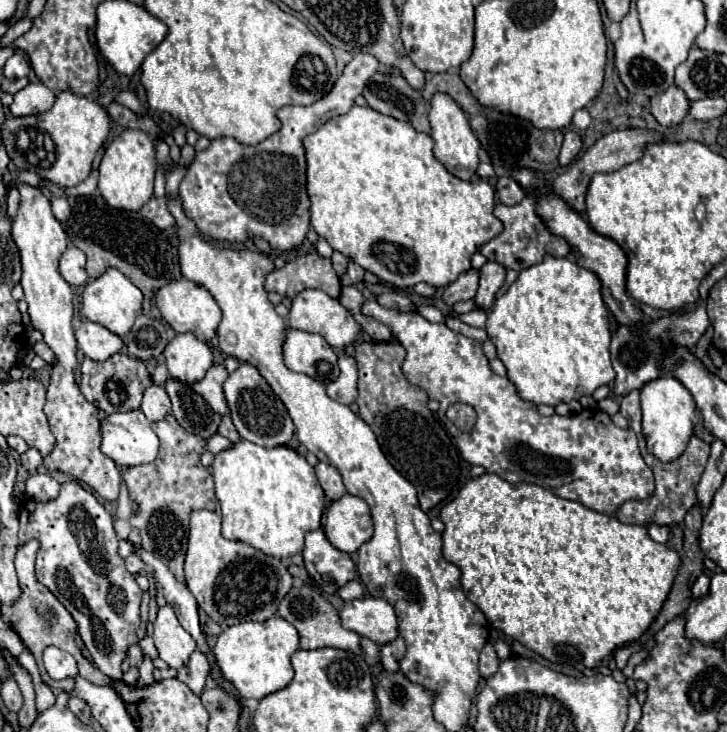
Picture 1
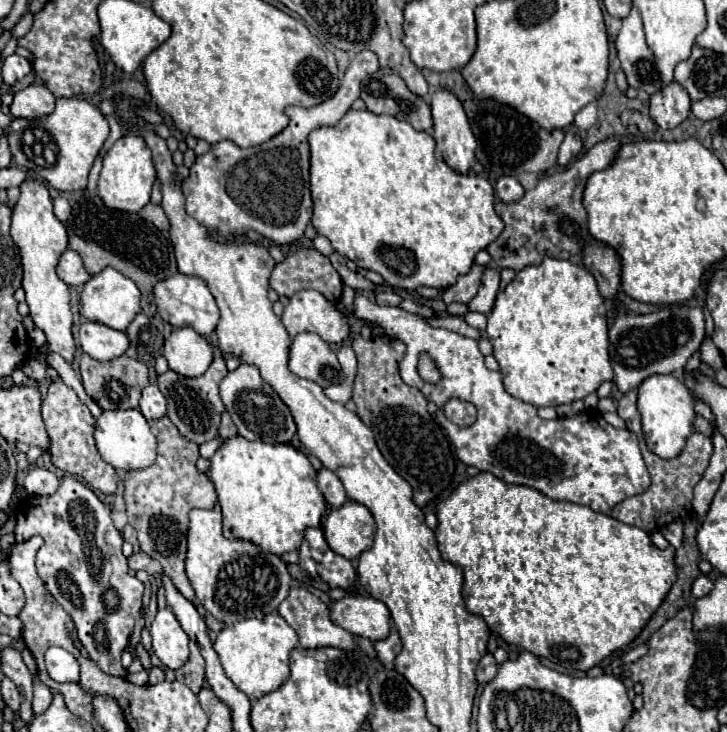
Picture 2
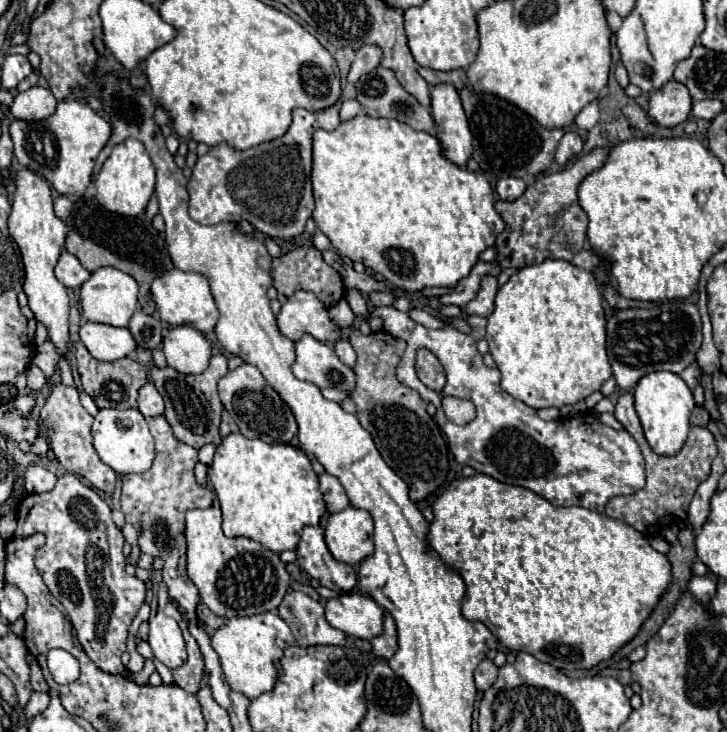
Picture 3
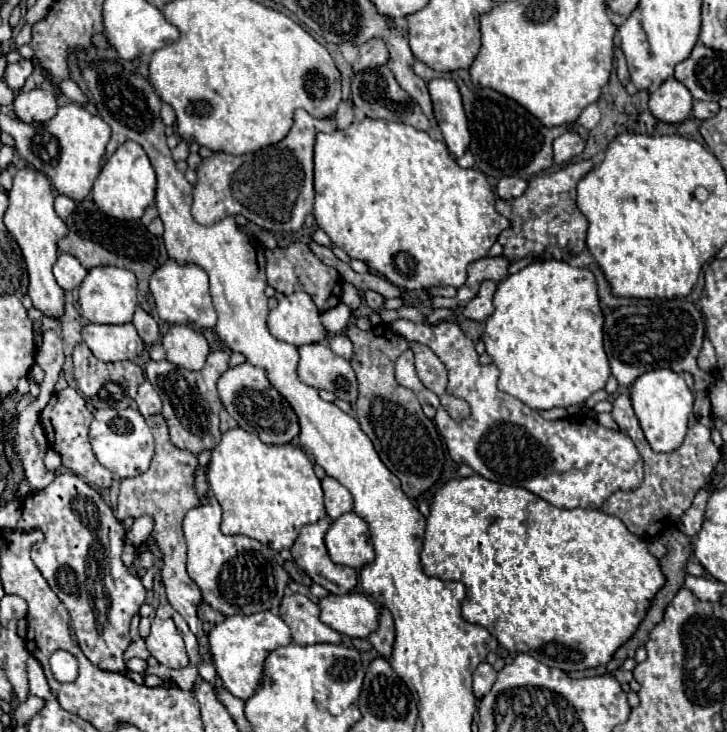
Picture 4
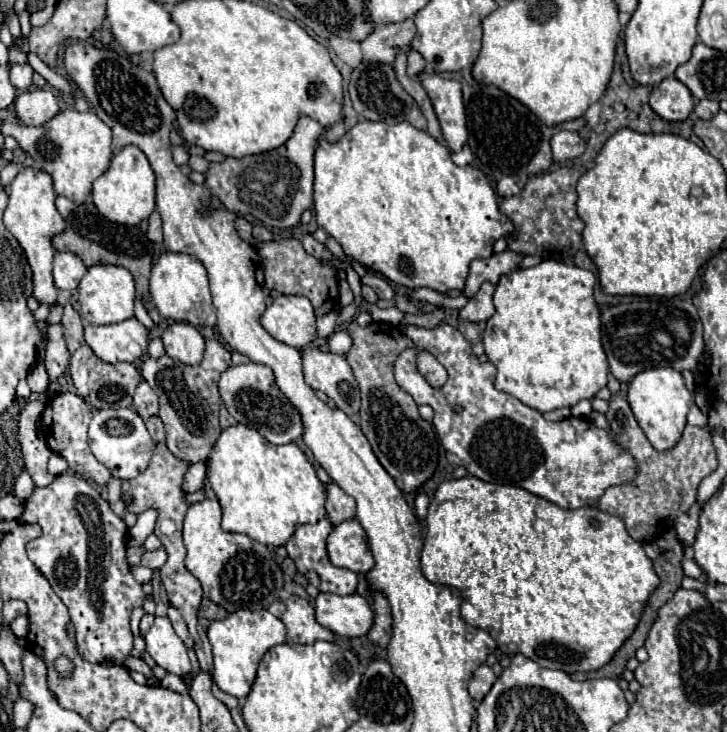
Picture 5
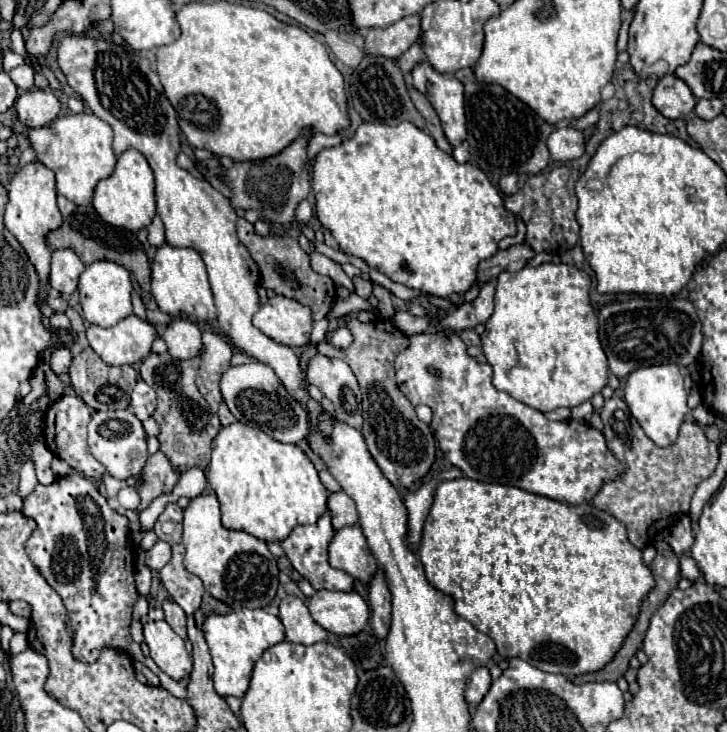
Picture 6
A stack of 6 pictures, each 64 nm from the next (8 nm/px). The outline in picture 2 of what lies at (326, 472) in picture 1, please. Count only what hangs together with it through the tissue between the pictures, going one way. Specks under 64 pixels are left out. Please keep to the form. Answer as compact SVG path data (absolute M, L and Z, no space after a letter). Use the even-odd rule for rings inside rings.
M322 468L322 470L318 472L318 488L320 488L320 492L324 494L326 502L330 504L330 508L340 508L340 506L344 506L344 502L348 500L340 478L338 478L334 472L326 470L326 468Z

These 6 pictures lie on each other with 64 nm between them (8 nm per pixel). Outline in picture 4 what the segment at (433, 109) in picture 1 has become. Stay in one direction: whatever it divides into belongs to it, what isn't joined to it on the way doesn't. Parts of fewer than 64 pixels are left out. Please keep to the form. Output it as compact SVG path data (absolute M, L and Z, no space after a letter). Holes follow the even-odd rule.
M434 78L428 82L428 92L432 96L434 116L438 120L448 150L454 156L462 156L468 148L470 132L458 84L454 80Z

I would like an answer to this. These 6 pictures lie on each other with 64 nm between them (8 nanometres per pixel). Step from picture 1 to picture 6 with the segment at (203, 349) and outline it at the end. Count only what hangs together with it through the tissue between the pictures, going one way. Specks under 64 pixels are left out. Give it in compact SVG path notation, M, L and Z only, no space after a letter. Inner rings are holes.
M174 318L162 334L168 352L174 358L188 360L202 350L202 334L198 326L188 318Z

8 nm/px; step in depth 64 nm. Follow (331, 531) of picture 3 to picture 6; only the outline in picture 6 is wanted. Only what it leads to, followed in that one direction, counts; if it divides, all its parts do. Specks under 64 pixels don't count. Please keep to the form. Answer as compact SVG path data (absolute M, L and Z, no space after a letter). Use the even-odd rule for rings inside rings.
M360 526L342 528L330 544L330 566L350 574L356 582L368 584L376 574L376 558L372 556Z

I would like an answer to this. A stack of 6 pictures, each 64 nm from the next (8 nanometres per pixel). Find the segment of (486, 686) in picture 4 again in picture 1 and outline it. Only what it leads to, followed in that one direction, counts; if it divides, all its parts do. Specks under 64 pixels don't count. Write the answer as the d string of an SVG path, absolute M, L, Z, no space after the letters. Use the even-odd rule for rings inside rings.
M486 644L480 652L480 664L478 664L478 670L480 670L480 676L482 678L490 678L496 670L498 670L498 656L494 652L494 646L492 644Z

